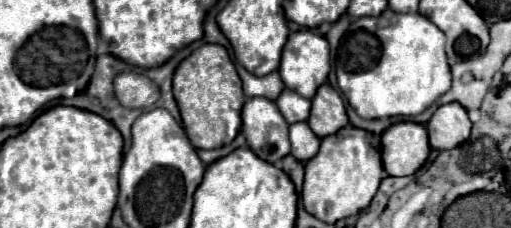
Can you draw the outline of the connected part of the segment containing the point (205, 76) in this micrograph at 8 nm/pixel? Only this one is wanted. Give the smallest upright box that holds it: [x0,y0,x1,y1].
[173,44,245,148]

